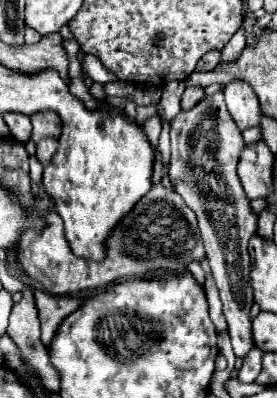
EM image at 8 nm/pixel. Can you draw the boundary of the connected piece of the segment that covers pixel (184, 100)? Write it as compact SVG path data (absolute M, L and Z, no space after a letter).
M187 86L183 96L181 96L181 110L193 108L199 100L203 100L205 96L205 88L203 86Z

